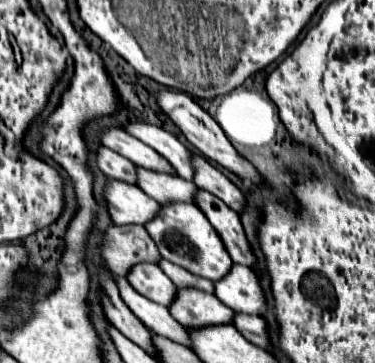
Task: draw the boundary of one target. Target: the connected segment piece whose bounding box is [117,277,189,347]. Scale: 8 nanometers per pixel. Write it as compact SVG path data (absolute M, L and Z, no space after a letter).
M117 277L117 287L123 301L149 327L149 331L189 347L189 343L185 343L185 329L169 315L167 307L161 307L159 303L153 303L143 295L139 295L137 291L133 291L133 287L129 287L129 281L125 277Z

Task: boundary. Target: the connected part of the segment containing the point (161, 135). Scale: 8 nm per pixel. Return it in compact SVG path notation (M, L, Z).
M129 123L127 133L141 139L149 147L153 147L157 153L161 153L183 179L193 179L193 165L189 163L189 149L171 133L167 133L161 127L149 125L149 123Z

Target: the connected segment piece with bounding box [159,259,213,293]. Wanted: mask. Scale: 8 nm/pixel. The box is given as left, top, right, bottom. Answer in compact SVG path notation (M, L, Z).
M165 259L159 261L159 267L163 269L163 273L165 273L165 275L167 275L179 289L193 287L193 289L201 289L201 291L213 293L213 281L209 281L209 279L197 277L197 275L185 271L183 267L177 267L175 263L169 263L169 261L165 261Z

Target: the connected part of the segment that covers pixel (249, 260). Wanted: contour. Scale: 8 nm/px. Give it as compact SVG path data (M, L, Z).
M203 189L197 191L197 207L207 215L211 225L221 235L231 259L239 265L253 269L257 265L257 259L255 259L251 245L245 237L239 215L233 209L229 209L221 199L217 199L215 195L211 195Z

